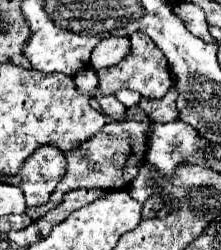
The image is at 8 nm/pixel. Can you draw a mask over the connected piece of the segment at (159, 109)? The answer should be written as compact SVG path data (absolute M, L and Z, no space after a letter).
M175 86L163 96L163 98L159 98L159 100L145 100L145 98L141 98L141 102L139 102L139 106L141 106L141 110L153 120L153 122L173 122L173 120L177 120L177 116L179 116L179 112L177 112L177 108L175 108L175 98L177 98L177 90L175 90Z

